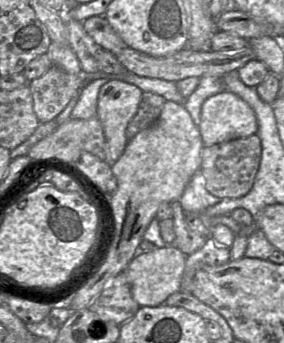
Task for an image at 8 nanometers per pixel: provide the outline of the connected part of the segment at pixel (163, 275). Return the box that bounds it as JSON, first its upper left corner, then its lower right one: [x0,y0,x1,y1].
[125,245,186,306]

